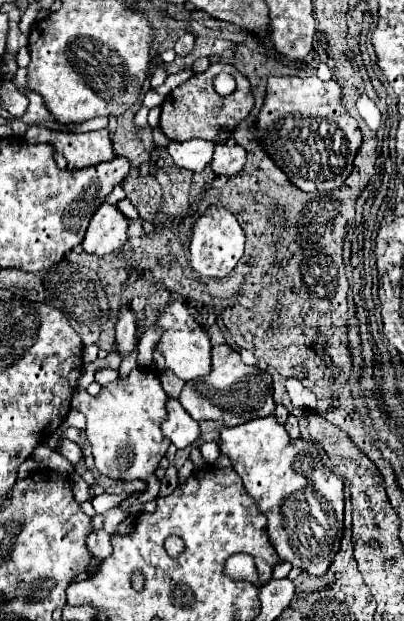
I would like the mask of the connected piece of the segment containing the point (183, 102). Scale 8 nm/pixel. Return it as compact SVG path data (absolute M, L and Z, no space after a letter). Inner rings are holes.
M216 61L216 63L210 65L210 69L206 73L190 77L190 83L182 83L172 93L166 95L166 99L162 103L160 129L164 131L164 135L170 141L206 139L206 141L225 144L228 139L220 137L220 133L228 131L228 133L232 134L234 129L248 117L252 107L254 107L254 97L252 97L248 79L236 67L232 67L232 65L224 63L224 61ZM222 71L232 73L234 79L236 79L236 91L232 95L228 95L228 97L220 97L212 87L212 79Z

